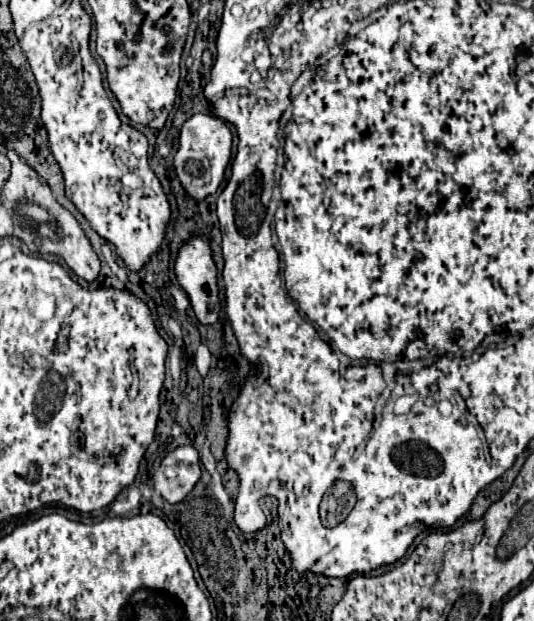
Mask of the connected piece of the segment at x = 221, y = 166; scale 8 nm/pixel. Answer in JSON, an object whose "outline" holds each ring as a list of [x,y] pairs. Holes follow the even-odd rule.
{"outline":[[[195,114],[183,124],[181,136],[179,136],[179,148],[177,148],[173,166],[175,166],[175,172],[177,172],[177,178],[183,186],[183,190],[195,202],[205,200],[223,182],[223,172],[225,172],[225,168],[231,160],[231,140],[233,140],[233,136],[231,136],[229,128],[225,126],[225,122],[221,118],[207,116],[207,114]],[[189,160],[201,160],[203,162],[203,172],[199,176],[193,176],[191,172],[185,170],[185,164]]]}

